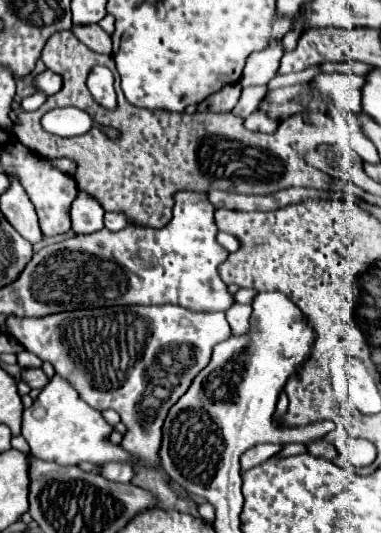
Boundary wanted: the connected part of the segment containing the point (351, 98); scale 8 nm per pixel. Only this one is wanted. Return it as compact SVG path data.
M322 73L314 79L314 87L326 95L336 109L346 109L360 113L360 89L364 87L364 77L344 75L344 73Z

